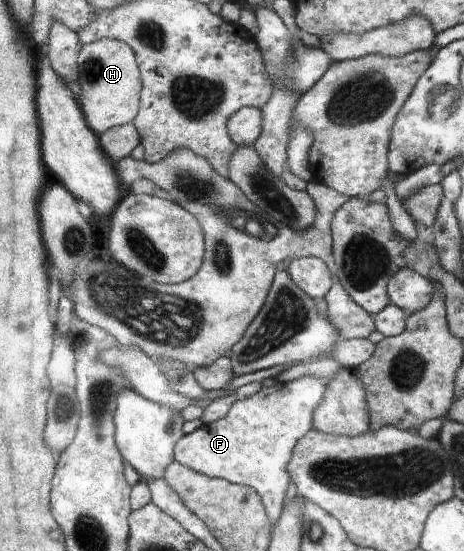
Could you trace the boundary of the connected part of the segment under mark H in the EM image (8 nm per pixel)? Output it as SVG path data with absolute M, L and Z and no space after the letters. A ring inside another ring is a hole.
M104 38L81 47L77 57L77 93L86 123L98 135L114 126L132 123L140 113L141 91L143 89L140 65L136 53L122 40Z

